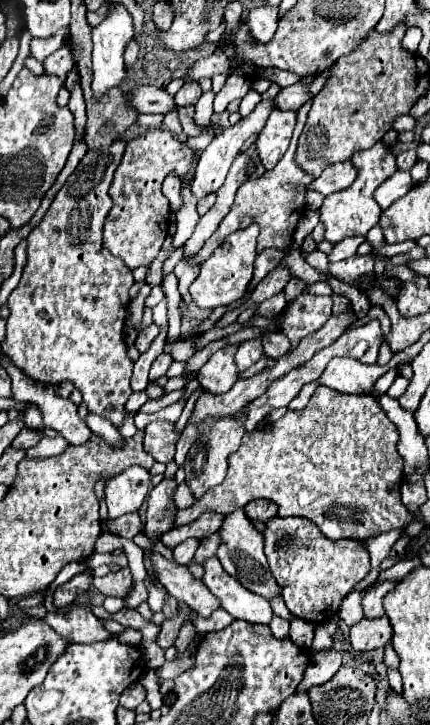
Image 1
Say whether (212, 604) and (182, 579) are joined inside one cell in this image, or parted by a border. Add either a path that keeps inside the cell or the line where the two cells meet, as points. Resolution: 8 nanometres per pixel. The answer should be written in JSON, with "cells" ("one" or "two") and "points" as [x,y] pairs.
{"cells":"one","points":[[195,588]]}

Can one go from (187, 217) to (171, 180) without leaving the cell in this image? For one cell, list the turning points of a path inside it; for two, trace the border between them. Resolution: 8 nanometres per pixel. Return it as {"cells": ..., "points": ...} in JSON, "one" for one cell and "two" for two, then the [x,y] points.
{"cells":"two","points":[[173,215],[178,214],[178,211],[184,206],[183,195],[181,192],[182,187],[184,185]]}

